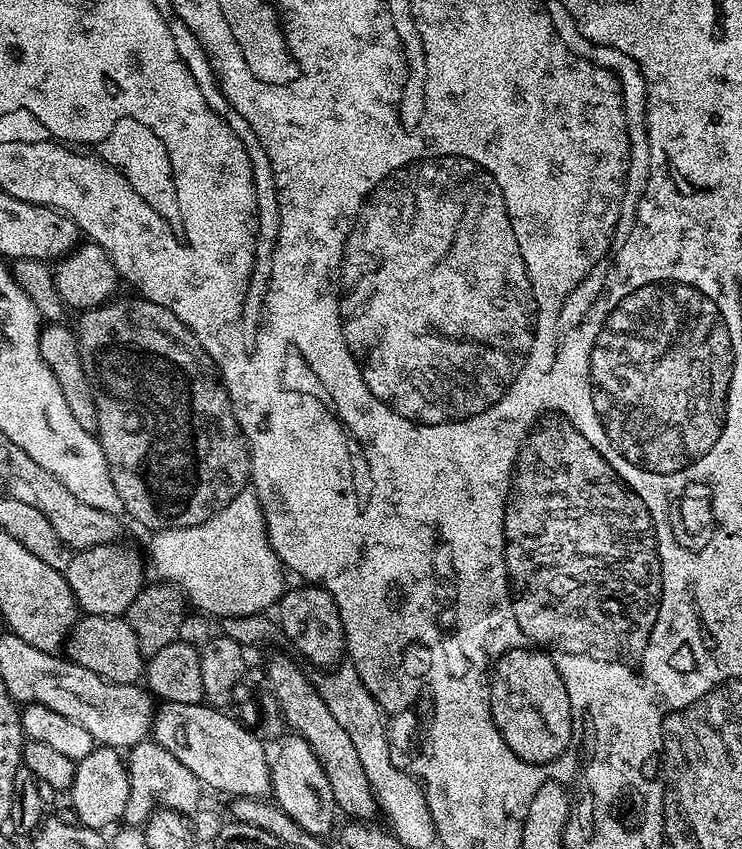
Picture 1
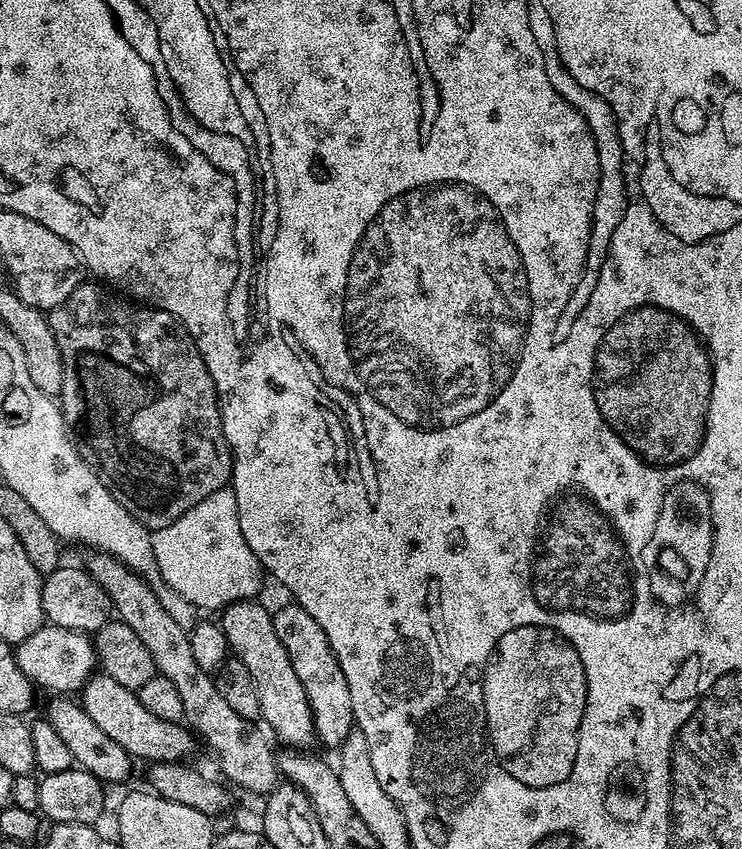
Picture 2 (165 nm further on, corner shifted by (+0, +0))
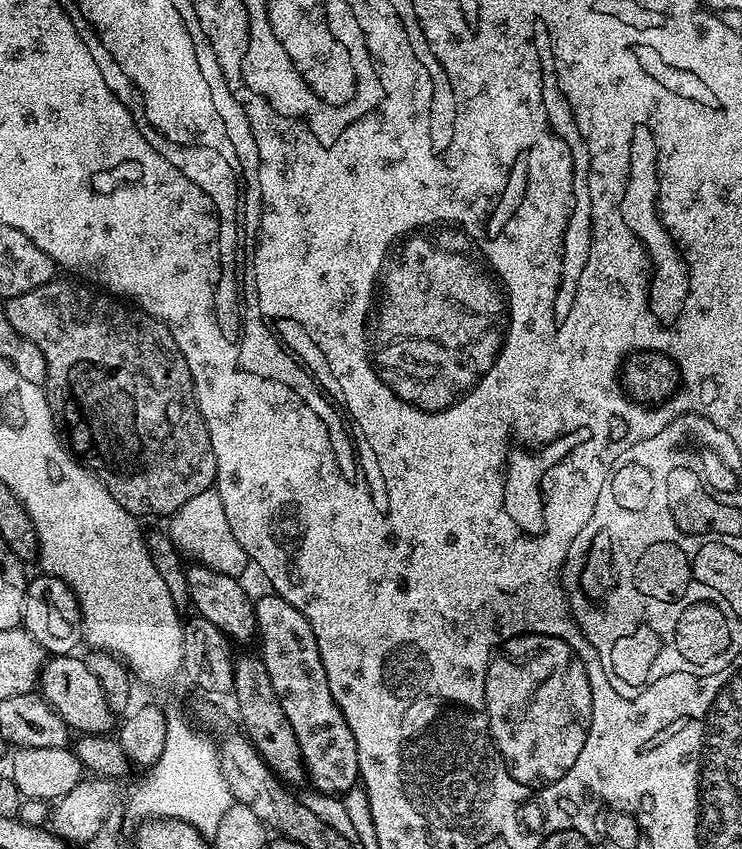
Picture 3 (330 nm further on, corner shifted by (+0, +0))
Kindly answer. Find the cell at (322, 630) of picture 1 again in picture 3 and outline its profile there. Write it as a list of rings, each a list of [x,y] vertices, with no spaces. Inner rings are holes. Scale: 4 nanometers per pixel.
[[[267,594],[261,600],[255,601],[256,606],[256,631],[258,633],[258,641],[260,640],[260,649],[258,655],[266,666],[266,671],[270,673],[270,682],[274,685],[274,694],[278,694],[278,702],[282,702],[282,710],[286,714],[286,718],[290,718],[290,726],[294,728],[294,738],[298,738],[298,746],[300,753],[304,759],[304,767],[306,769],[307,779],[312,780],[312,784],[320,792],[337,792],[343,794],[351,788],[357,787],[360,779],[360,767],[358,766],[358,746],[354,742],[354,734],[350,734],[350,726],[346,724],[346,718],[342,714],[342,710],[338,706],[338,702],[334,702],[334,694],[330,694],[330,682],[326,682],[326,666],[322,666],[322,654],[318,654],[318,638],[314,638],[314,630],[310,626],[310,622],[306,622],[306,618],[302,614],[302,610],[298,610],[294,606],[290,606],[290,602],[286,602],[286,598],[275,594]]]

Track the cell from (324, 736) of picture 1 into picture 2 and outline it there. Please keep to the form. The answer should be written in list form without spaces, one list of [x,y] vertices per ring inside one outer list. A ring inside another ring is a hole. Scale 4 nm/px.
[[[250,599],[229,604],[219,613],[218,623],[225,632],[231,655],[250,670],[254,690],[258,690],[260,715],[271,735],[278,736],[289,749],[311,749],[317,738],[306,690],[302,690],[302,682],[298,682],[298,674],[294,674],[294,662],[290,662],[290,654],[286,654],[286,646],[282,646],[282,638],[278,638],[278,630],[274,630],[273,613],[256,603],[260,602]]]

